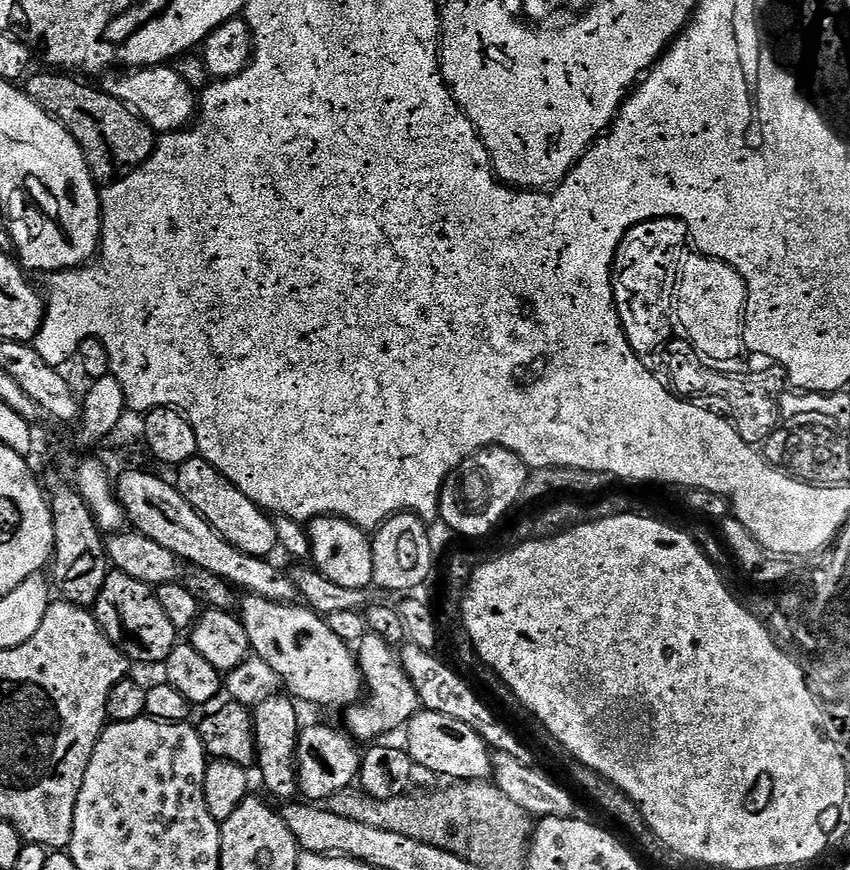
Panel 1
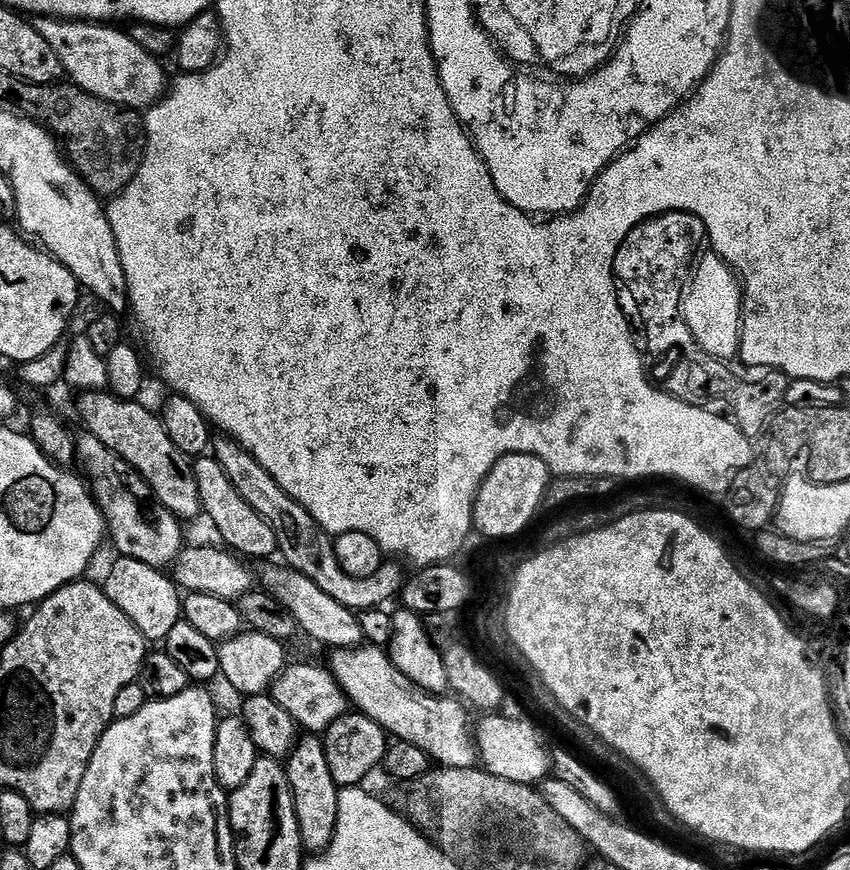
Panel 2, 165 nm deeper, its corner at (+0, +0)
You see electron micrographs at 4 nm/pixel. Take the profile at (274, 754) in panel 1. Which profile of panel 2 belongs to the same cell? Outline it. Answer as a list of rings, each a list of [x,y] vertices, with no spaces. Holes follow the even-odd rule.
[[[306,736],[299,741],[295,750],[290,754],[286,771],[289,784],[293,791],[300,797],[296,801],[296,813],[299,816],[299,828],[302,834],[305,849],[312,854],[320,854],[327,851],[335,836],[339,808],[337,798],[338,787],[335,784],[325,751],[325,745],[316,736]],[[318,786],[318,792],[312,792]]]

